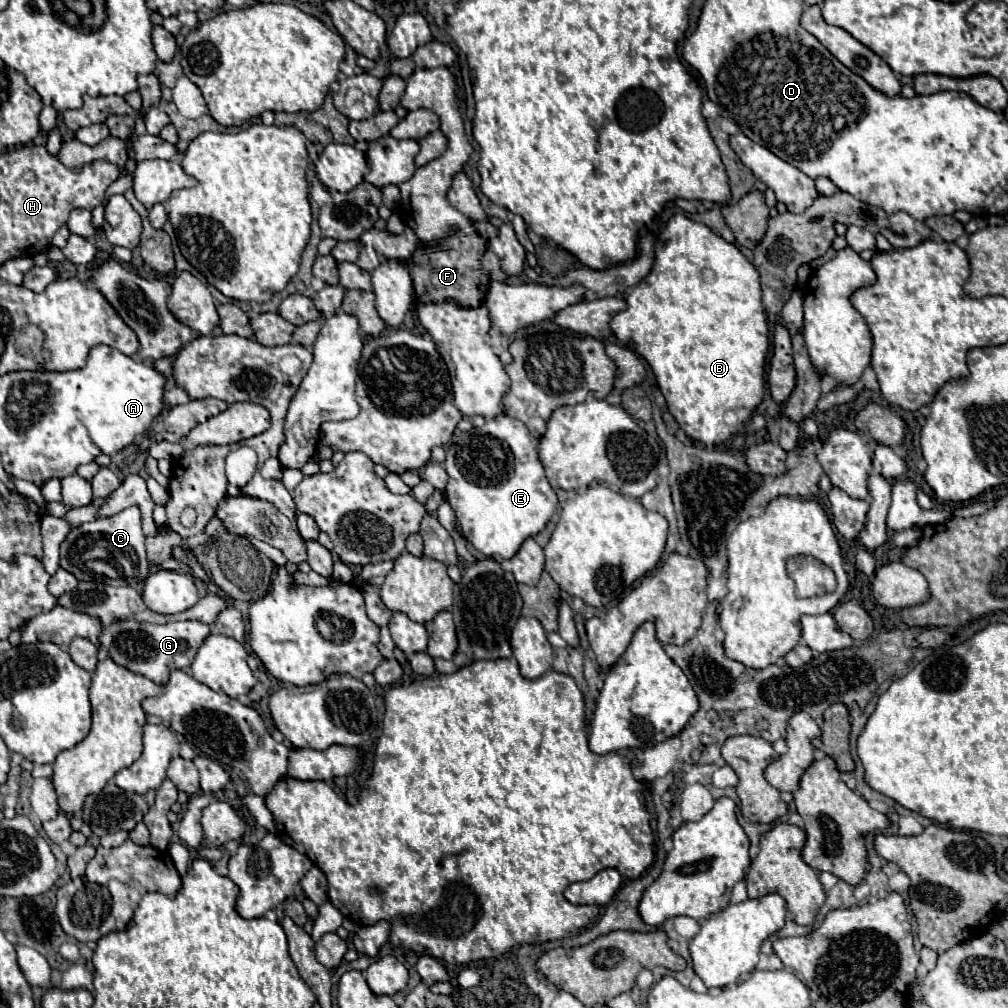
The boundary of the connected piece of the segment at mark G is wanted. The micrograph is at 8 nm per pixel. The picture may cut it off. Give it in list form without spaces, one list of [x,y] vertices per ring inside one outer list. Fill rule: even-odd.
[[[116,620],[110,626],[104,626],[98,636],[98,648],[102,648],[116,664],[150,678],[152,682],[164,686],[170,672],[176,668],[188,668],[210,634],[210,628],[204,622],[182,620],[168,624],[150,624],[136,620]]]

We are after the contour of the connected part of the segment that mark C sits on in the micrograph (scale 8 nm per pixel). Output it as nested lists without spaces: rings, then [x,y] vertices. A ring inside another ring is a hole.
[[[126,508],[110,518],[98,518],[94,522],[82,524],[74,528],[60,546],[60,566],[74,574],[78,580],[86,582],[106,582],[106,584],[126,584],[138,586],[150,574],[150,564],[146,560],[146,546],[144,546],[144,532],[142,532],[142,516],[140,508]],[[90,548],[102,550],[102,556],[90,556]]]

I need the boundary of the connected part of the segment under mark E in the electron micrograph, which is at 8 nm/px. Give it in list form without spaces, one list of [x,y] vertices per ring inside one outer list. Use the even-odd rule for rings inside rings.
[[[506,414],[490,418],[482,428],[470,432],[456,430],[444,468],[448,472],[446,498],[462,534],[486,556],[504,560],[514,556],[522,542],[542,532],[556,512],[558,498],[538,460],[538,440],[522,422]]]

